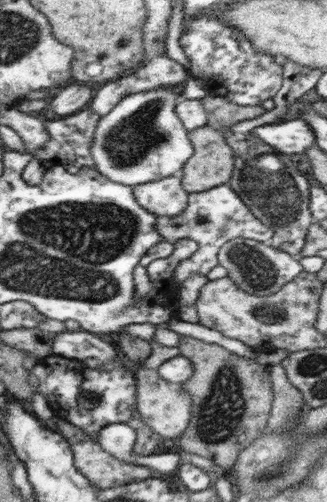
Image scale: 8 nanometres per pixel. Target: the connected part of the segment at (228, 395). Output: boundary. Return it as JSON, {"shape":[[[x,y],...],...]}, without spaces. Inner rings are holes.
{"shape":[[[188,335],[179,338],[177,351],[191,360],[194,375],[185,383],[184,390],[192,396],[191,421],[187,430],[181,435],[181,447],[189,453],[206,457],[227,470],[235,465],[239,453],[253,441],[267,432],[268,417],[272,411],[272,382],[269,367],[249,358],[238,356],[220,345],[203,342]]]}

